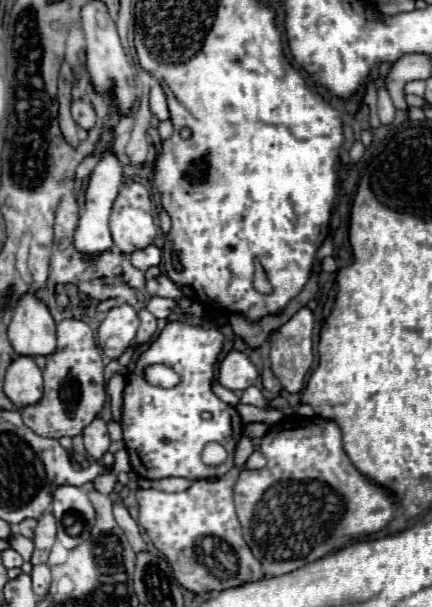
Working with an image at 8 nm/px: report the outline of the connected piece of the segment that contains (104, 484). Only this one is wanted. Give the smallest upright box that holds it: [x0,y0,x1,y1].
[94,471,116,495]

